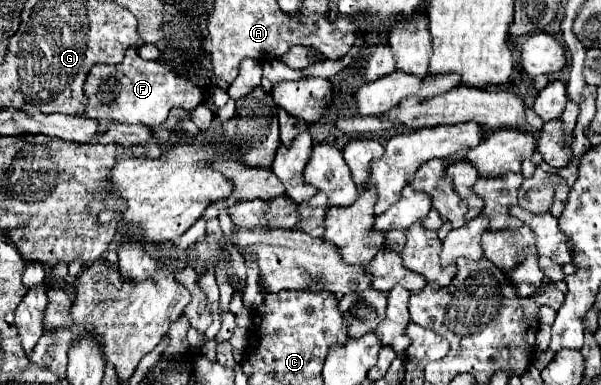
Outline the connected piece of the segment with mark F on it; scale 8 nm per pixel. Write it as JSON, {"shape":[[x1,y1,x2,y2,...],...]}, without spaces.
{"shape":[[129,47,125,51,125,59,119,65,93,65,87,81,85,81,85,95,89,97,87,103,87,117,95,119,101,125,101,131,105,131,105,123,141,123,141,125,161,125,167,119,167,113,173,107,181,107,185,111,191,111,199,105,203,99,203,91,191,81,181,77,177,71,169,69,161,61,145,61,137,55,137,47]]}

